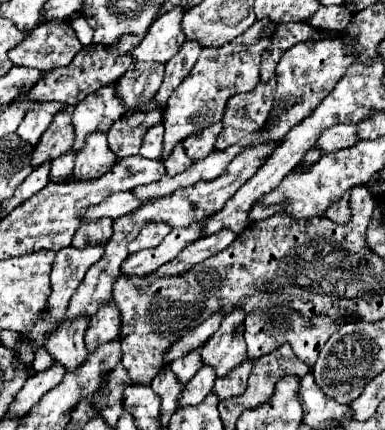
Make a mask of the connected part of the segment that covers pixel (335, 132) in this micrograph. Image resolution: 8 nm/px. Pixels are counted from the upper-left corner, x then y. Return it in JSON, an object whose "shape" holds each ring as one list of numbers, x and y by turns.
{"shape":[[336,124,326,128,320,138,316,140,316,146,320,148,320,154,330,154,342,148,348,148,352,144,358,142,358,136,354,134,354,126,344,126,344,124]]}

